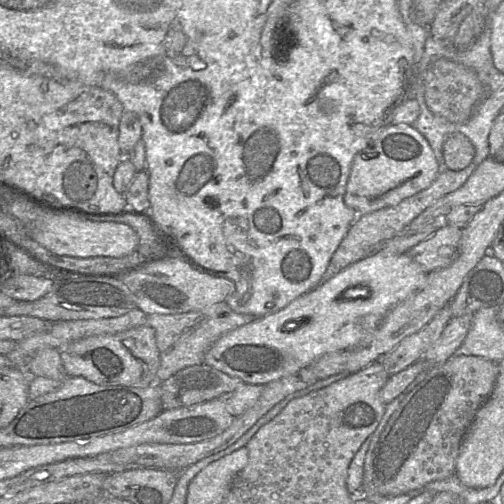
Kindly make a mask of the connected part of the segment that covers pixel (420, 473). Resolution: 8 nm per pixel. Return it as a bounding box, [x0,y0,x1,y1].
[360,353,498,496]

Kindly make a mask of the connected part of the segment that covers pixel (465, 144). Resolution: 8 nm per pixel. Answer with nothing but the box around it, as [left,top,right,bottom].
[442,132,475,171]

